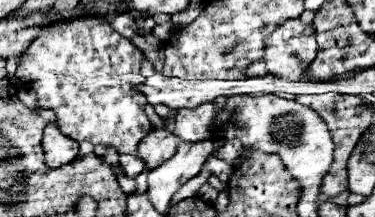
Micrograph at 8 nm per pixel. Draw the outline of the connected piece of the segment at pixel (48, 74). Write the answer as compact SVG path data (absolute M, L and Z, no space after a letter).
M76 18L76 22L68 22L68 26L44 26L40 32L40 38L28 46L28 52L22 56L16 78L22 86L36 92L38 106L50 108L56 112L56 124L64 136L70 136L76 142L92 142L92 144L104 144L116 148L116 152L136 156L136 146L140 144L140 138L144 138L152 124L148 116L144 114L144 106L148 100L136 86L144 82L140 76L140 64L142 64L142 50L134 46L130 38L120 36L112 26L102 18Z

